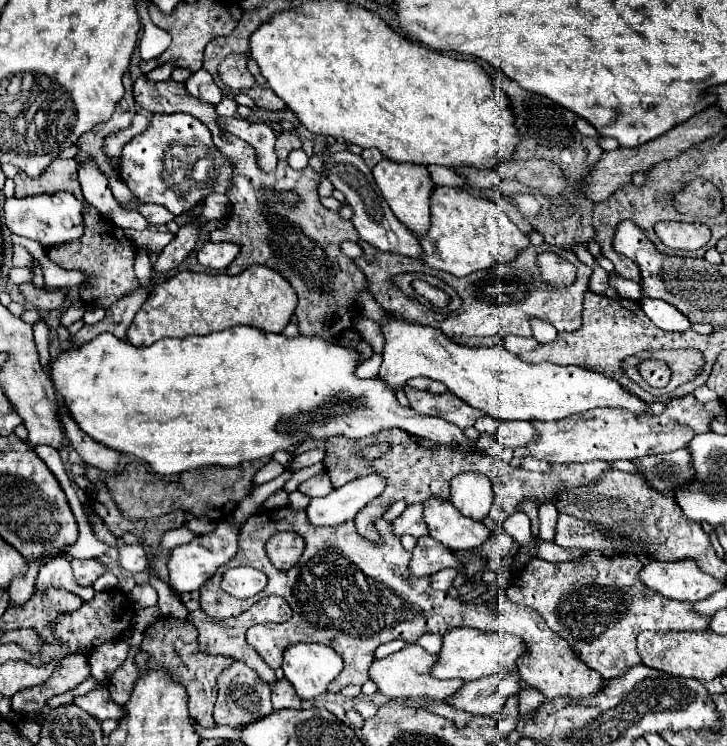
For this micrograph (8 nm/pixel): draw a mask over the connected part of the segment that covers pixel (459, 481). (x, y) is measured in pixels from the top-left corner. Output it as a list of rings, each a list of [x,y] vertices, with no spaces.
[[[464,472],[450,482],[450,502],[468,518],[482,520],[490,512],[492,484],[478,472]]]

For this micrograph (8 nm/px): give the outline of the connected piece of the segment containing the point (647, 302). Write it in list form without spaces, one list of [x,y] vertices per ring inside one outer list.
[[[644,298],[642,300],[642,310],[662,330],[686,332],[690,328],[690,322],[684,318],[684,314],[678,312],[674,306],[668,306],[668,302]]]

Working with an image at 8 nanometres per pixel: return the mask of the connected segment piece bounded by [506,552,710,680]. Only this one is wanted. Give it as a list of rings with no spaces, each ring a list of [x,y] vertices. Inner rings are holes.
[[[588,552],[580,562],[566,564],[532,558],[514,578],[506,594],[512,602],[538,610],[550,630],[570,640],[586,666],[598,670],[608,680],[626,674],[630,666],[642,664],[636,652],[636,636],[640,632],[708,630],[710,624],[708,618],[690,610],[690,602],[666,600],[646,590],[638,578],[640,568],[642,562],[636,556],[604,556],[602,552]]]

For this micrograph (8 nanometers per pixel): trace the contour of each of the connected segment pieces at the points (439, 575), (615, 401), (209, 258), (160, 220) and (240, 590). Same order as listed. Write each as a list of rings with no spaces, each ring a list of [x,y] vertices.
[[[442,569],[431,576],[431,587],[435,590],[448,591],[452,584],[452,571]]]
[[[390,314],[382,332],[386,336],[386,346],[378,376],[386,384],[392,384],[398,396],[402,396],[402,382],[414,376],[428,376],[444,382],[450,392],[472,408],[498,420],[562,420],[588,408],[624,408],[634,414],[648,414],[650,410],[644,400],[626,392],[616,380],[592,370],[582,370],[580,366],[554,366],[550,362],[528,364],[502,344],[490,348],[460,346],[436,328],[400,322]]]
[[[206,242],[202,246],[202,250],[198,252],[198,262],[206,268],[214,268],[214,270],[224,270],[240,252],[240,248],[236,244],[230,242]]]
[[[142,204],[140,208],[138,206],[126,206],[124,208],[134,208],[138,210],[150,224],[168,224],[170,220],[174,220],[174,214],[170,214],[170,210],[166,210],[164,206],[156,206],[156,204]]]
[[[228,568],[222,578],[222,588],[232,596],[250,598],[266,588],[266,574],[254,568]]]

